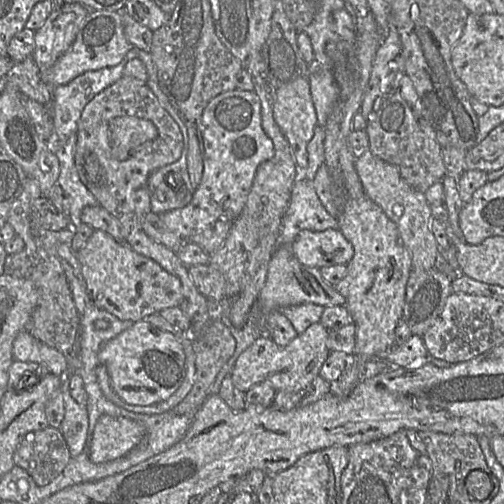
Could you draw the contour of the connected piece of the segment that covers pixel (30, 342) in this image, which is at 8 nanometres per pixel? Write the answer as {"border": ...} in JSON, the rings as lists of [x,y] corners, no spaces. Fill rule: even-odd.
{"border":[[[22,330],[14,340],[13,343],[13,358],[14,360],[22,362],[35,362],[46,368],[49,372],[61,378],[61,384],[63,378],[69,375],[68,360],[64,354],[58,350],[46,345],[45,343],[36,339],[27,330]]]}

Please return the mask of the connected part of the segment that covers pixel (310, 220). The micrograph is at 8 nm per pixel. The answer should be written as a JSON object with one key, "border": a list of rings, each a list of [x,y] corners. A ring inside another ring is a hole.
{"border":[[[297,168],[288,207],[281,223],[278,246],[291,245],[301,230],[324,231],[331,228],[338,229],[337,219],[326,211],[316,194],[312,181],[305,178],[305,171],[298,171]]]}

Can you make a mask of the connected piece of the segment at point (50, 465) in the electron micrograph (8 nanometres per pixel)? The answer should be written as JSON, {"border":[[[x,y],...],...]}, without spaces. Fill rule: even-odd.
{"border":[[[47,427],[22,440],[13,460],[43,487],[58,477],[71,460],[68,445],[59,428]]]}

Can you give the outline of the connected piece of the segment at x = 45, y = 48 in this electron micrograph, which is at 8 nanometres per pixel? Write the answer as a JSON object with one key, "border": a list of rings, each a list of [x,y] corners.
{"border":[[[59,3],[45,23],[35,31],[32,58],[48,86],[57,87],[52,82],[52,67],[74,43],[90,11],[80,3]]]}

